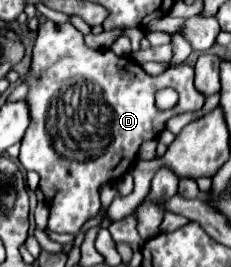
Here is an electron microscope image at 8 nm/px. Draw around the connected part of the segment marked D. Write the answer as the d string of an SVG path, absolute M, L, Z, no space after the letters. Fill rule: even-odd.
M44 20L38 24L36 40L32 48L32 64L24 76L28 84L26 102L30 108L30 126L20 144L20 164L24 170L34 170L40 176L40 188L50 204L48 228L60 234L76 234L86 220L100 210L100 186L108 180L118 180L130 170L130 164L138 156L138 148L146 140L158 138L166 128L168 118L182 110L198 110L206 96L194 88L194 68L188 64L176 64L158 76L148 76L128 56L116 56L108 50L94 50L84 44L82 32L72 24L54 24ZM160 88L174 88L180 94L178 106L168 112L160 112L154 106L154 94Z

